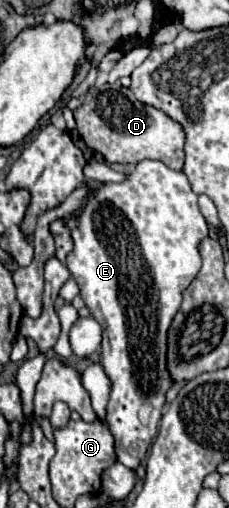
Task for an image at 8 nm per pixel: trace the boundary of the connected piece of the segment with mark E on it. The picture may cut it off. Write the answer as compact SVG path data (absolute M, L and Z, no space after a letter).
M140 160L136 164L134 172L130 172L126 180L122 180L122 182L102 182L102 184L90 188L90 194L86 198L86 206L78 214L72 214L68 220L64 220L64 224L70 230L70 236L72 236L72 242L74 242L72 252L66 256L66 266L68 266L72 278L76 280L78 288L80 288L80 296L82 296L86 308L90 310L90 316L102 326L102 358L100 358L100 362L106 368L108 378L112 380L112 394L110 394L110 402L108 402L108 416L106 416L104 422L106 422L106 426L110 428L110 432L112 432L112 436L116 440L114 448L116 448L118 462L122 462L124 466L136 470L138 464L140 464L140 460L146 456L152 440L158 434L158 424L160 424L162 410L164 410L164 404L166 404L166 392L174 384L174 380L172 380L172 376L170 376L170 372L166 368L168 328L172 324L174 314L180 310L184 290L192 284L192 280L196 278L196 274L198 274L198 270L202 266L202 258L200 258L198 246L208 236L208 222L204 220L204 216L198 210L198 196L192 192L186 174L168 168L160 160Z

